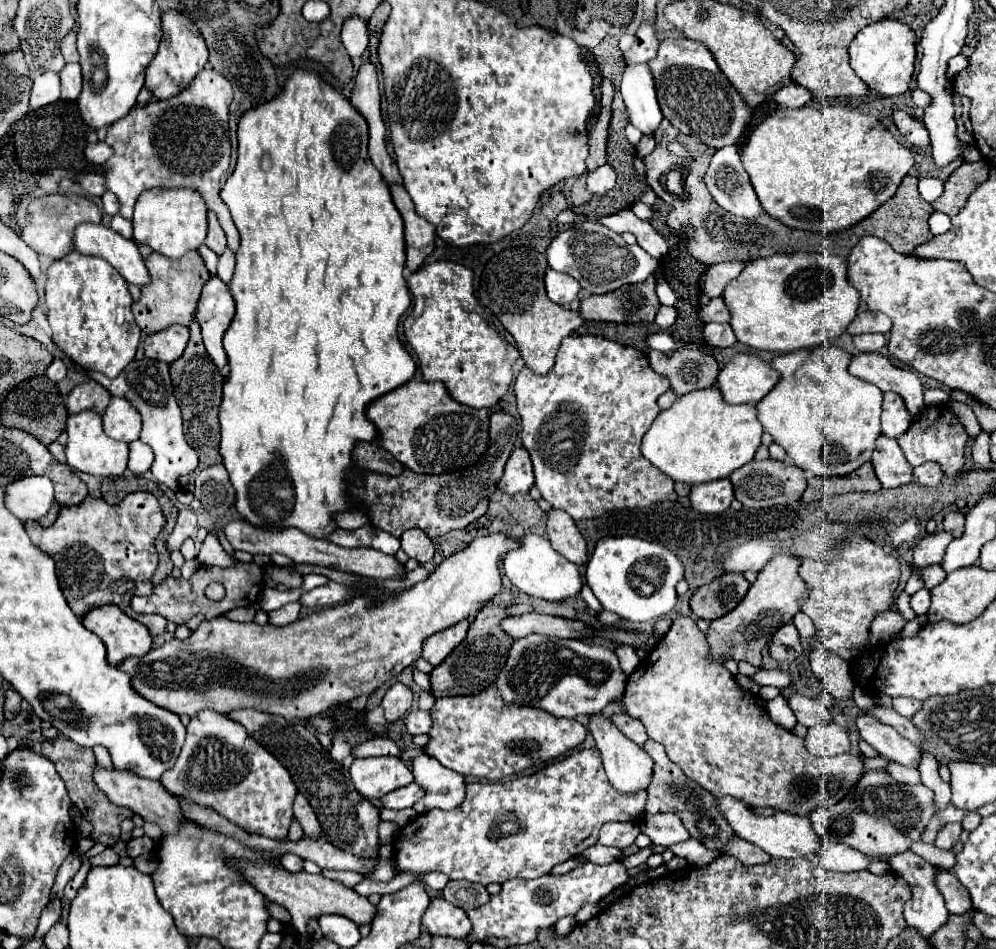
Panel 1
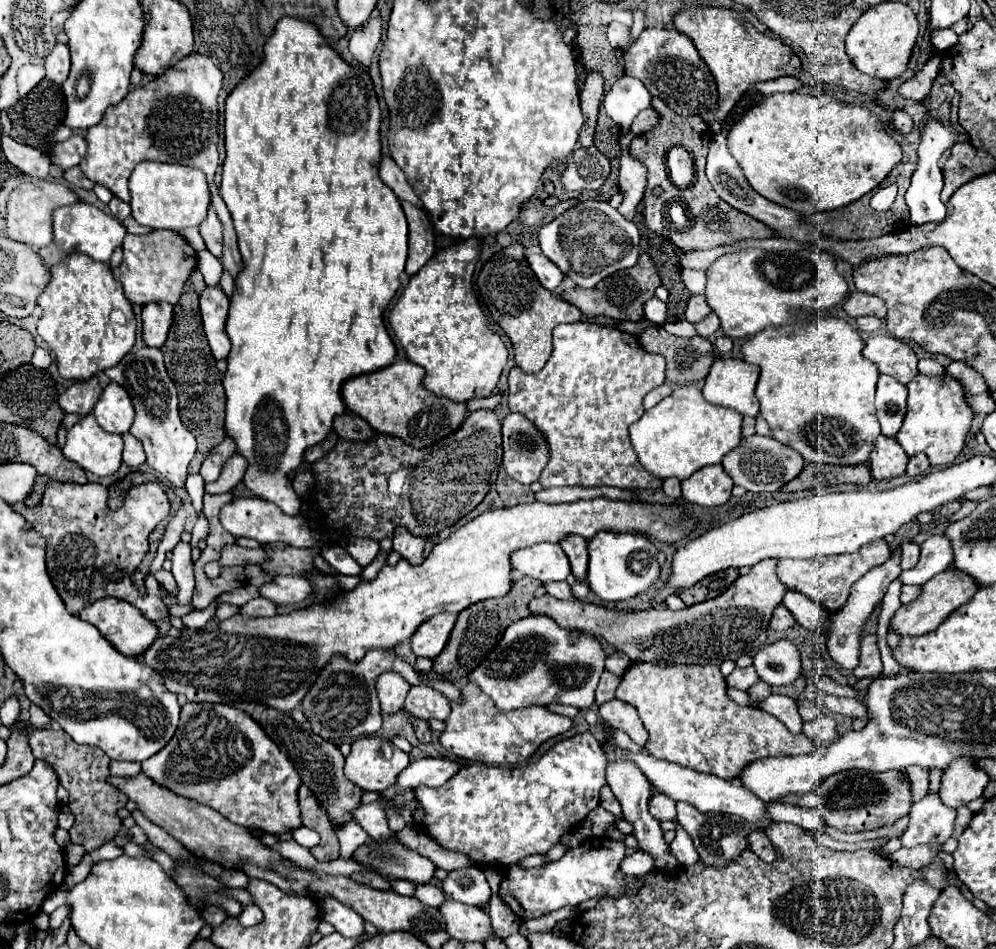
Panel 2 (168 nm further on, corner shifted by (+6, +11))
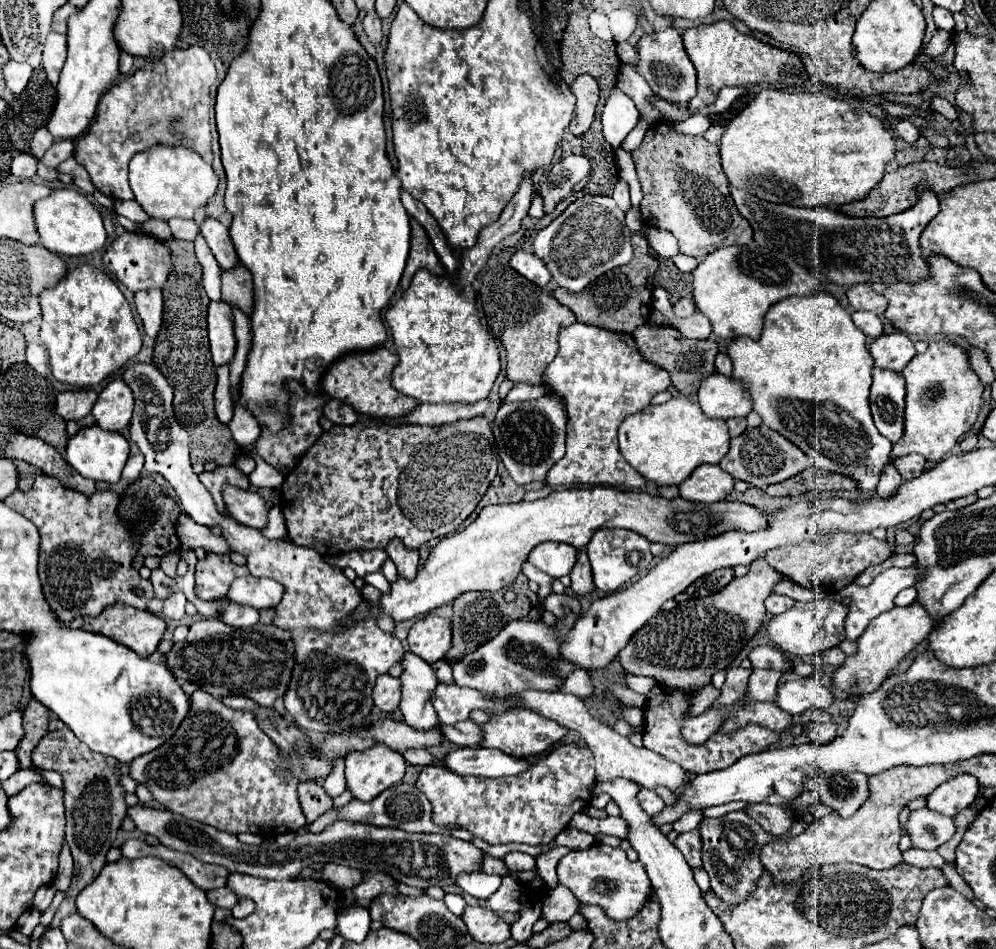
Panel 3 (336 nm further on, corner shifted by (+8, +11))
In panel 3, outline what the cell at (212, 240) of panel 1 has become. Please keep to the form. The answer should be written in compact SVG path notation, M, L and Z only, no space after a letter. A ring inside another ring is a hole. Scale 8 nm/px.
M205 218L201 222L201 234L223 270L229 270L233 264L237 264L237 254L229 238L229 230L223 224L219 224L215 218Z

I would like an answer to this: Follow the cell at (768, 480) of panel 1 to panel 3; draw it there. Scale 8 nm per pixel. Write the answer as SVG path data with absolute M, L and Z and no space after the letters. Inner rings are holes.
M761 424L759 428L747 428L739 438L731 438L731 448L719 466L735 480L743 480L755 488L767 488L769 484L783 482L805 470L809 466L809 458L787 438Z

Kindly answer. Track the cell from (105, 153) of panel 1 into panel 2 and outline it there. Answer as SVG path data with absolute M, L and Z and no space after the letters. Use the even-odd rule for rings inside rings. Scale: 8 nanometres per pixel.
M73 134L69 140L65 142L57 142L53 146L53 154L51 154L51 162L63 170L77 166L81 162L81 158L87 152L87 142L81 134Z

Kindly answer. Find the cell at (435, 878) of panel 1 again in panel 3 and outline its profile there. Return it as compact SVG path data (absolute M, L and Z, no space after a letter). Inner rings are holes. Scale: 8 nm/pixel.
M473 872L473 874L459 874L455 884L463 892L467 892L475 898L487 898L501 886L501 880L503 880L501 876L489 876L483 872Z

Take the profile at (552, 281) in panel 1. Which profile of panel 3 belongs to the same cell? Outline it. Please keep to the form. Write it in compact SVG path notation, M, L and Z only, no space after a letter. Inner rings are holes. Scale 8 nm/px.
M515 252L511 258L511 268L515 268L517 272L521 272L527 280L531 280L537 286L547 286L551 282L551 272L547 272L547 266L543 264L543 260L539 260L535 254L529 252Z

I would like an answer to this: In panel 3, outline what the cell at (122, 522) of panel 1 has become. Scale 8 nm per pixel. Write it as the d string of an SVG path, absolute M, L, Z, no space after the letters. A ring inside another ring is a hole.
M41 474L33 490L13 492L3 500L9 508L29 518L41 534L41 556L39 556L39 578L43 584L49 606L57 612L63 622L71 622L77 616L97 616L111 604L127 604L139 610L147 610L147 602L155 598L151 580L139 576L131 566L139 552L139 540L145 530L153 526L155 510L147 502L143 504L145 520L137 528L119 518L119 494L113 490L97 490L93 496L85 496L73 488L63 486L53 476ZM133 588L143 588L143 596L135 596Z

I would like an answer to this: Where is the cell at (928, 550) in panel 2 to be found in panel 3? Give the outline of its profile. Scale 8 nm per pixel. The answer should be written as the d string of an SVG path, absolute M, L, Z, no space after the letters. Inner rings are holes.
M911 564L911 566L907 566L907 568L889 568L889 570L881 572L881 574L879 574L869 586L865 586L865 588L863 588L863 586L857 586L857 584L853 582L853 584L849 584L847 588L841 588L839 592L835 592L835 594L833 594L835 600L841 600L841 598L845 598L845 596L851 596L851 598L853 598L853 602L851 602L851 606L849 606L849 614L847 614L847 618L845 618L845 634L847 634L847 638L849 638L849 640L857 640L857 638L865 632L865 628L869 626L869 622L871 622L873 618L877 618L879 614L883 614L883 612L887 612L887 610L891 610L891 608L895 606L895 596L897 596L901 590L915 586L921 578L923 578L923 572L919 570L919 566Z

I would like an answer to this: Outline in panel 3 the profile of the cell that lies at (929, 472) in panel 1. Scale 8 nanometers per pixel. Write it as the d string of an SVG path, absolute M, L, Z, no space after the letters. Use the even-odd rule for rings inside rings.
M907 454L903 458L897 458L893 464L899 470L899 474L903 476L903 480L911 480L925 470L927 460L923 460L923 456L919 456L919 454Z

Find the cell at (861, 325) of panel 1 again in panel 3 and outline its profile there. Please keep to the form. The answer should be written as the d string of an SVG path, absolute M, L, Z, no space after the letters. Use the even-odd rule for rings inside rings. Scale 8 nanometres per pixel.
M855 284L847 290L847 298L849 298L849 304L855 308L855 310L869 310L877 316L881 316L887 308L887 300L877 294L871 284Z

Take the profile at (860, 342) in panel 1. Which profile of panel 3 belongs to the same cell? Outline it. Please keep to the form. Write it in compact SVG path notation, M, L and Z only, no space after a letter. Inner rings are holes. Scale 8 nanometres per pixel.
M853 312L853 322L869 338L877 338L883 334L883 324L881 324L879 316L875 316L871 312Z

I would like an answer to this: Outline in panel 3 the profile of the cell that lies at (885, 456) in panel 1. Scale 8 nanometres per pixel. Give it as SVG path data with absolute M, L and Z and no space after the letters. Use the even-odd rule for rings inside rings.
M889 462L889 464L881 470L881 478L879 478L879 484L877 484L877 494L879 494L879 496L891 496L891 492L895 492L901 482L903 482L901 474L899 474L897 468L893 466L893 462Z

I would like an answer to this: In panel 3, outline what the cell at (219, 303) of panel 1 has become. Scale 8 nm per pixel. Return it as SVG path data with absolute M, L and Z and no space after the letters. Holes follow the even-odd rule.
M211 302L207 312L209 344L213 354L213 364L229 364L235 354L235 334L233 334L233 314L227 302Z

